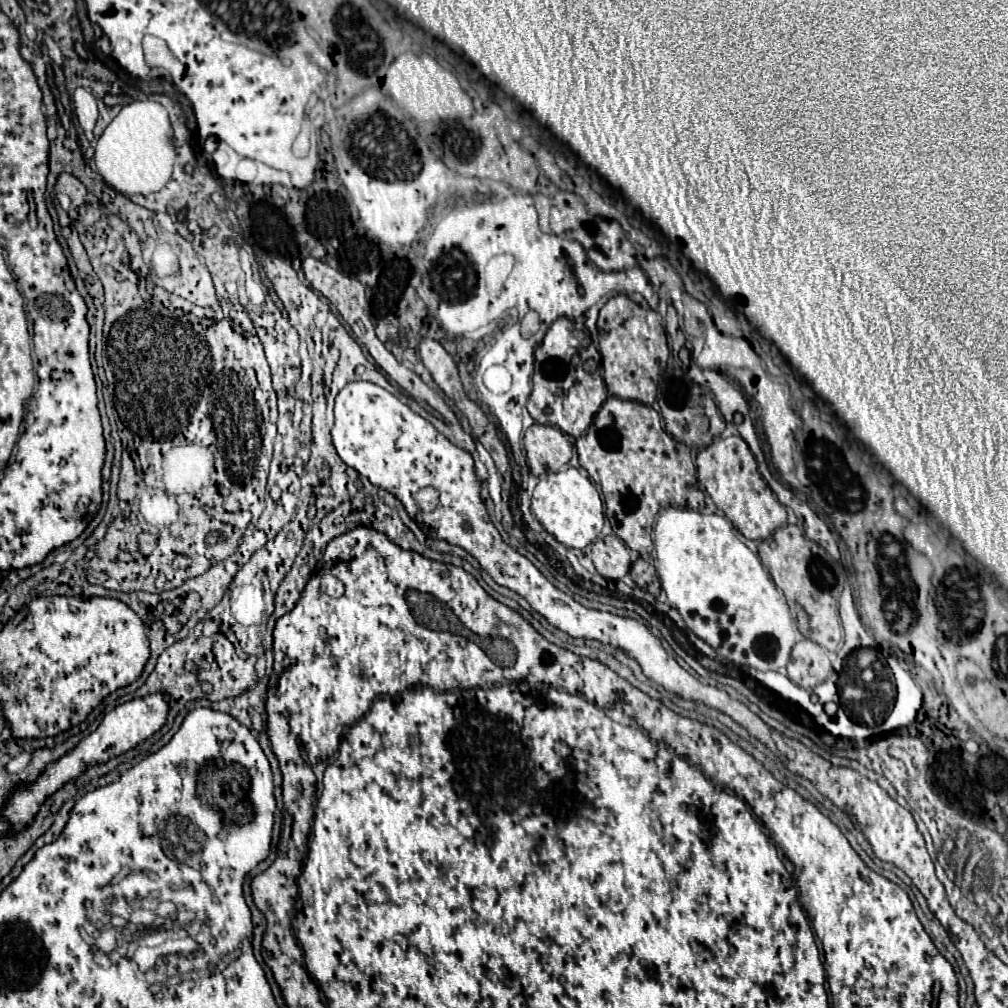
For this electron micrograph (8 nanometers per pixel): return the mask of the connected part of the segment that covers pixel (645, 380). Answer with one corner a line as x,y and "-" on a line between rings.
624,294
610,298
598,316
598,344
608,394
622,400
652,404
670,354
662,316
650,308
642,308

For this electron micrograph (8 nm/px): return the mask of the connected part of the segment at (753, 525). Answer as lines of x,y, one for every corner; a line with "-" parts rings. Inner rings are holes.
740,436
716,438
714,444
698,452
696,468
698,468
698,480
704,486
704,490
710,494
710,498
714,500
716,508
748,540
764,540
774,530
786,524
786,508
778,502
776,494
762,480
756,468
756,460
748,444

